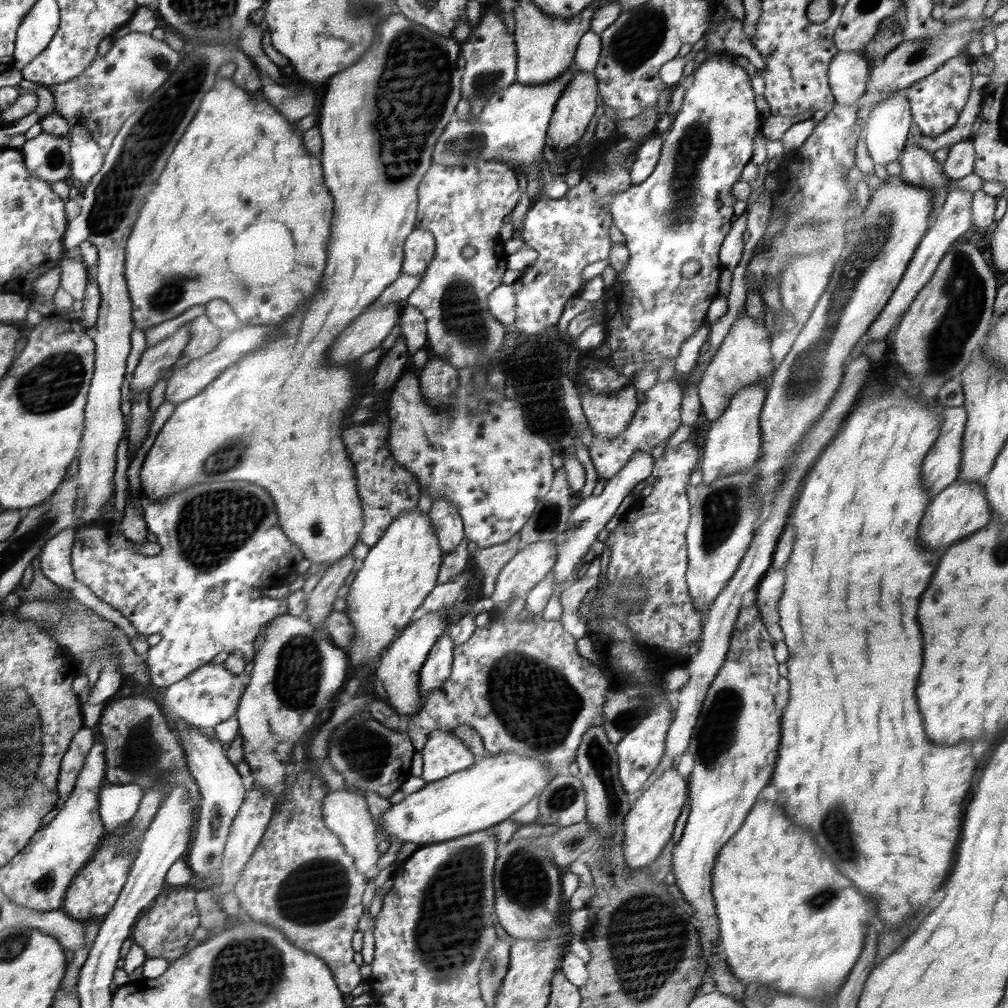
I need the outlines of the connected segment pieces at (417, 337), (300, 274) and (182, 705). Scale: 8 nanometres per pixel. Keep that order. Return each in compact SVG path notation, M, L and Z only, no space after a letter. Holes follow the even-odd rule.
M403 303L401 316L401 334L406 339L410 355L427 345L427 320L425 316L408 303Z
M224 79L217 82L215 89L207 94L203 100L200 112L196 115L196 122L192 121L190 130L187 130L184 142L176 149L176 154L171 156L172 162L168 164L168 170L164 172L164 178L160 178L152 192L146 198L146 204L140 212L140 218L130 234L128 246L126 246L126 278L128 278L128 290L135 303L135 324L141 329L150 329L157 324L164 324L166 320L174 320L182 316L186 310L198 304L207 305L209 302L220 299L227 300L238 313L243 326L246 325L276 325L299 306L313 299L318 293L318 284L322 278L327 259L327 244L330 236L330 220L333 212L333 196L326 188L320 160L310 156L310 151L304 146L302 133L296 131L296 122L292 126L291 119L279 111L261 94L255 94L244 90L234 79ZM246 232L252 232L252 236L244 236Z
M210 663L200 667L183 681L168 688L165 696L164 711L173 725L180 720L193 727L217 727L232 718L240 709L242 697L251 679L252 664L244 674L234 674L225 664Z

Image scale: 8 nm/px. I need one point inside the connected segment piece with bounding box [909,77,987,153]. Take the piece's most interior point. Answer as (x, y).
(961, 131)

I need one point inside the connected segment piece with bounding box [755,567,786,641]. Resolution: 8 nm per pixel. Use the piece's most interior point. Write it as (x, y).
(769, 589)

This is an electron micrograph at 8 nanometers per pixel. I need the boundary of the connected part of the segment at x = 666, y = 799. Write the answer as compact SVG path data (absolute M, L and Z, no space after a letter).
M676 766L668 769L656 782L648 784L646 790L635 800L635 805L625 818L623 855L628 867L642 868L654 862L666 848L676 818L683 812L688 792L688 782L676 774Z

